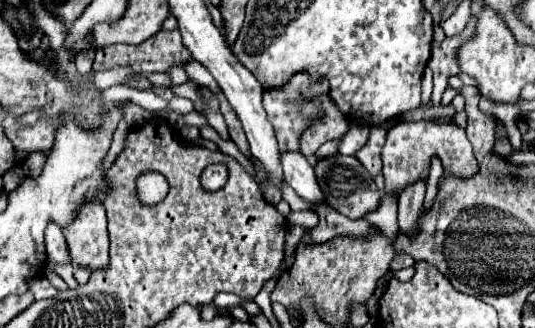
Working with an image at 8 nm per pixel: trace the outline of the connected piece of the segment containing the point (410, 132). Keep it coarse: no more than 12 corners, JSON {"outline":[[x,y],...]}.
{"outline":[[399,122],[381,156],[387,194],[443,176],[471,178],[477,160],[455,124]]}

